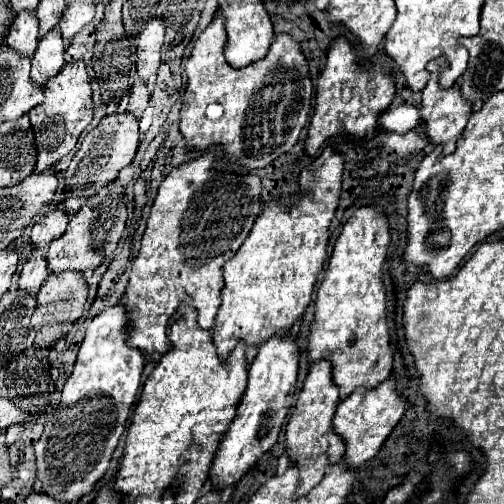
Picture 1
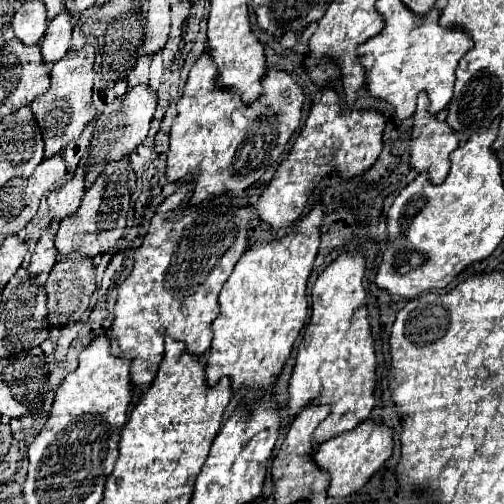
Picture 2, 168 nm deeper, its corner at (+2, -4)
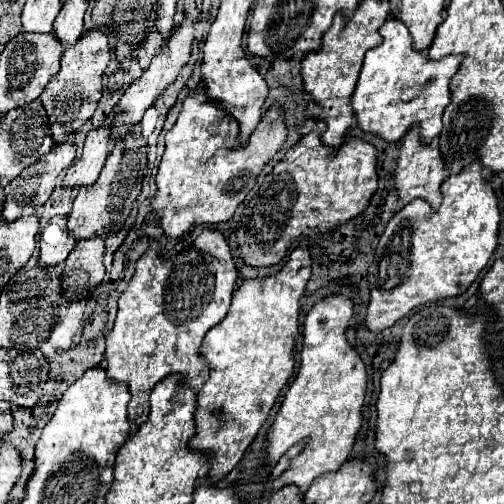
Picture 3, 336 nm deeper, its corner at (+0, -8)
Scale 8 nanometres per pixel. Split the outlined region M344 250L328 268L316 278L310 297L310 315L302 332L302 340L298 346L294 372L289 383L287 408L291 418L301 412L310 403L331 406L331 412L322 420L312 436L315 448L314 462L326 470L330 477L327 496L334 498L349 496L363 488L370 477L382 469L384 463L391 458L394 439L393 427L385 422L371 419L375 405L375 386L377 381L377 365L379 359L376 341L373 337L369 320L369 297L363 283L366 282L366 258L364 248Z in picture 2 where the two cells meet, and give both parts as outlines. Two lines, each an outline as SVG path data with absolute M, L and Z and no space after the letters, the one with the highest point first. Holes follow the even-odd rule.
M364 248L344 250L328 268L316 278L310 297L310 315L302 332L302 340L298 346L294 372L289 383L289 398L287 408L291 418L301 412L310 403L331 406L331 412L322 420L312 436L313 448L318 449L320 443L337 436L338 433L350 431L355 425L363 423L371 417L375 405L375 386L377 381L377 365L379 359L376 351L376 341L373 337L369 320L369 297L363 283L366 282L366 258Z
M368 417L350 431L338 433L337 436L320 443L320 447L315 449L314 462L322 470L326 470L330 477L327 496L334 498L349 496L363 488L370 477L381 470L384 463L391 458L394 444L392 434L393 427Z

